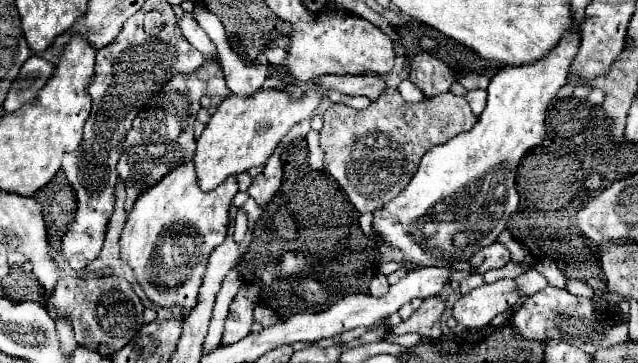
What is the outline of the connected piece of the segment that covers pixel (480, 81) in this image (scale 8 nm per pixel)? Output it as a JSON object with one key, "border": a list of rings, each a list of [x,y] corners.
{"border":[[[465,74],[459,78],[459,84],[465,86],[465,90],[475,90],[475,88],[487,88],[489,78],[485,74]]]}

